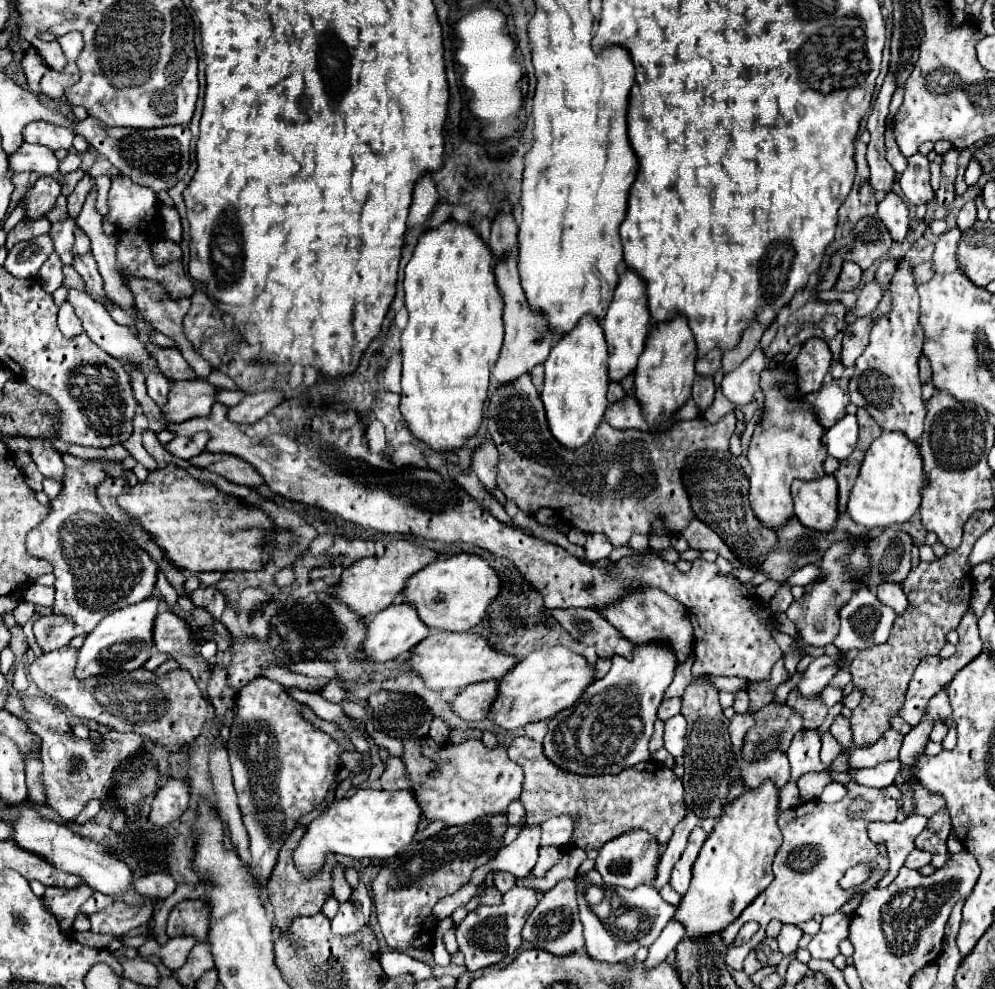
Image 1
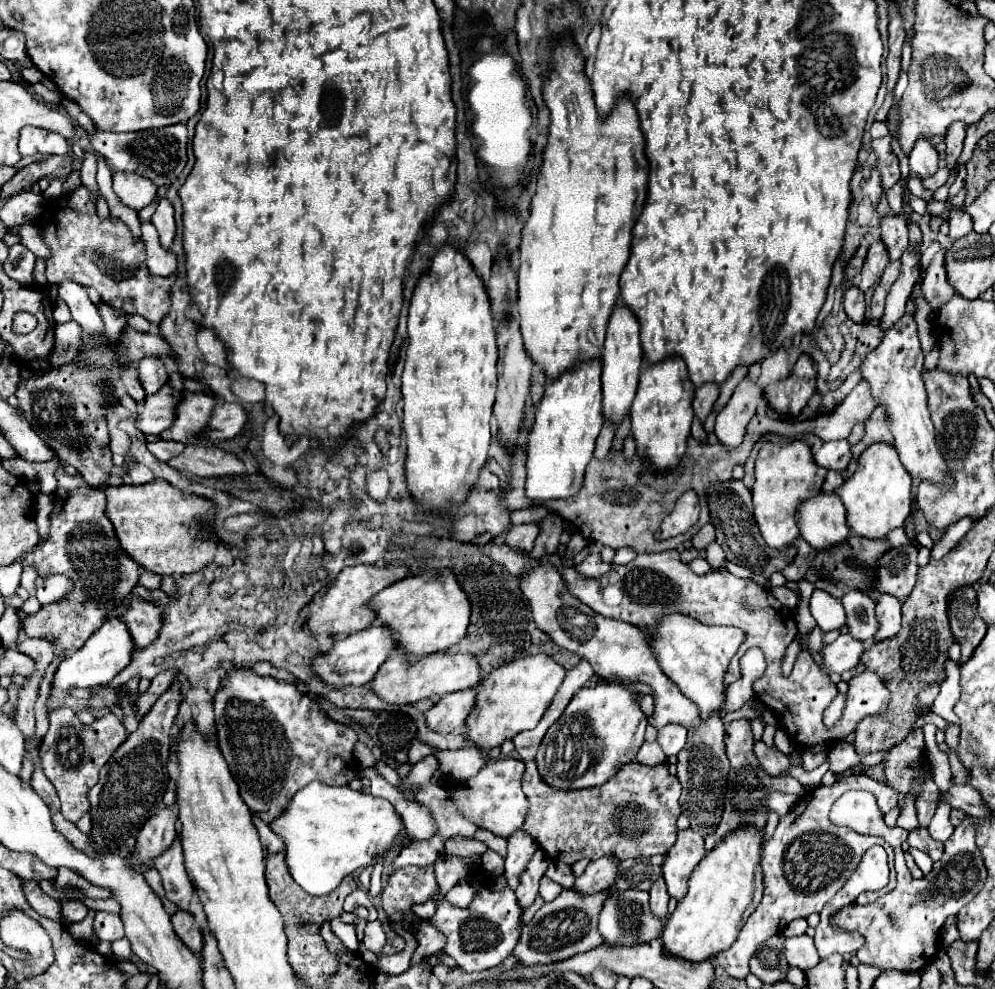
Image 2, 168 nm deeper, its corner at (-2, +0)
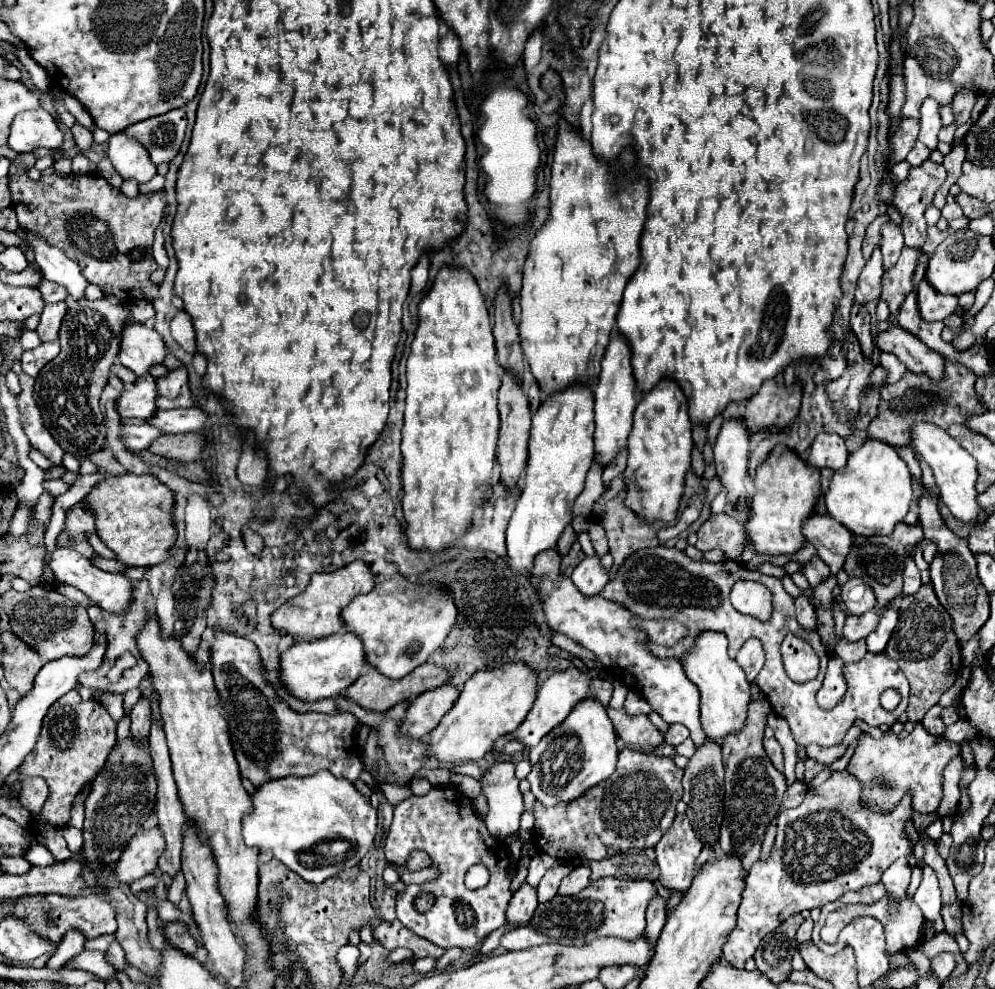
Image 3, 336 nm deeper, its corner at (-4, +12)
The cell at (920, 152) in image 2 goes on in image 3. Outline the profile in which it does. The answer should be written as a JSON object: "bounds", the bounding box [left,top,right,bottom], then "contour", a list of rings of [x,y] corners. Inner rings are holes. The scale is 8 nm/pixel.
{"bounds":[918,97,942,147],"contour":[[[926,97],[926,101],[922,103],[922,109],[920,109],[920,135],[918,135],[918,139],[926,147],[938,145],[938,131],[942,129],[938,109],[940,109],[940,105],[932,97]]]}

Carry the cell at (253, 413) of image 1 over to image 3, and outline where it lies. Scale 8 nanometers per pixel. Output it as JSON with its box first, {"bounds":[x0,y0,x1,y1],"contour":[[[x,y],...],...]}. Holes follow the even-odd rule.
{"bounds":[148,407,208,433],"contour":[[[190,407],[190,409],[168,409],[168,411],[156,411],[152,417],[148,417],[148,425],[162,429],[162,433],[188,433],[188,431],[202,431],[208,415],[202,413],[202,409]]]}

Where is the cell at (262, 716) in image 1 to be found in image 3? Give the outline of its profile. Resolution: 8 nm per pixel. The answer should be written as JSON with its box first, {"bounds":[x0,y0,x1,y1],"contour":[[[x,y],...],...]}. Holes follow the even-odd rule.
{"bounds":[210,627,364,785],"contour":[[[212,627],[214,631],[214,643],[210,647],[210,665],[216,689],[220,693],[220,699],[226,709],[226,719],[230,725],[230,737],[236,753],[236,761],[240,765],[240,775],[250,779],[252,785],[262,785],[270,779],[280,779],[286,775],[314,775],[320,769],[330,771],[336,777],[348,779],[354,783],[364,765],[358,755],[358,745],[352,739],[354,737],[354,725],[358,723],[354,715],[350,713],[336,713],[336,715],[324,715],[324,713],[294,713],[284,701],[280,701],[274,693],[274,689],[264,681],[262,675],[262,663],[260,653],[252,641],[246,637],[234,635],[228,629]]]}

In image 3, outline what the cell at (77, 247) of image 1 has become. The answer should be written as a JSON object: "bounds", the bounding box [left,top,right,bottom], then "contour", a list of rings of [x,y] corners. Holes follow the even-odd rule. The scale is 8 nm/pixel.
{"bounds":[8,173,166,301],"contour":[[[16,173],[8,181],[18,223],[62,249],[80,265],[86,281],[98,285],[104,295],[122,301],[124,295],[148,301],[158,295],[158,287],[150,283],[150,273],[158,267],[152,259],[152,243],[166,207],[160,193],[138,193],[136,199],[130,199],[98,173],[52,173],[38,181],[32,181],[26,173]]]}

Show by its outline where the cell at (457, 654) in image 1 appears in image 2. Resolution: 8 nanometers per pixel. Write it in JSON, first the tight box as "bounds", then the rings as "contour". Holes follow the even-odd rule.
{"bounds":[374,651,482,703],"contour":[[[394,651],[374,677],[374,693],[378,693],[388,703],[414,703],[436,695],[442,697],[454,691],[478,687],[480,681],[482,681],[482,671],[476,655],[432,653],[432,657],[424,657],[424,661],[416,661],[416,665],[408,665],[408,661],[404,661],[404,653]]]}

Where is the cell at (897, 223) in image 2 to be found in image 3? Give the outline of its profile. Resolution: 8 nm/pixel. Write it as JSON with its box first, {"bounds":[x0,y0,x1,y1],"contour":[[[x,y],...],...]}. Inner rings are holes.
{"bounds":[880,221,904,271],"contour":[[[892,221],[886,223],[882,227],[882,243],[880,243],[880,251],[882,251],[882,259],[884,259],[884,271],[894,267],[894,263],[900,257],[902,247],[904,247],[904,237],[902,237],[900,227],[894,225]]]}

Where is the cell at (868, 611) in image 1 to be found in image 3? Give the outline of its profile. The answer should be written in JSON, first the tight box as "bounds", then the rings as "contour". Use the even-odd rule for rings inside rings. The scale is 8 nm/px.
{"bounds":[840,577,876,615],"contour":[[[852,577],[842,585],[840,599],[850,615],[862,615],[862,613],[870,611],[872,607],[876,607],[874,591],[870,589],[868,583],[864,583],[858,577]]]}

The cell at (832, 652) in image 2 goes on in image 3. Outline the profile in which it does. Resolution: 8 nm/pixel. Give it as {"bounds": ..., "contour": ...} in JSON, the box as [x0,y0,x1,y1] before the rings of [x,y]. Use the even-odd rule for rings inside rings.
{"bounds":[842,609,884,641],"contour":[[[870,609],[870,613],[864,613],[862,617],[848,615],[844,629],[842,629],[842,637],[848,641],[858,641],[858,639],[868,637],[868,633],[876,629],[882,613],[884,613],[882,609]]]}

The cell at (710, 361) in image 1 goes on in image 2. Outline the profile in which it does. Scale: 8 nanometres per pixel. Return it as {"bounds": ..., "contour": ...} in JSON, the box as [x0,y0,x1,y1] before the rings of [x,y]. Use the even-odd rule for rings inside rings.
{"bounds":[694,383,720,423],"contour":[[[702,383],[700,387],[696,387],[696,395],[694,395],[694,413],[696,417],[700,417],[700,421],[704,423],[706,415],[712,411],[716,399],[718,399],[718,393],[720,393],[720,387],[718,383]]]}

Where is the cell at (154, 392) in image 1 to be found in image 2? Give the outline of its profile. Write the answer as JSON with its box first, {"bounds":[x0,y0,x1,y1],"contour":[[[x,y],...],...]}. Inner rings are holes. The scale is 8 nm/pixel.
{"bounds":[138,357,168,395],"contour":[[[160,357],[140,359],[138,361],[138,377],[148,395],[156,393],[158,389],[164,387],[164,383],[168,383],[168,373],[166,373],[166,367],[160,361]]]}

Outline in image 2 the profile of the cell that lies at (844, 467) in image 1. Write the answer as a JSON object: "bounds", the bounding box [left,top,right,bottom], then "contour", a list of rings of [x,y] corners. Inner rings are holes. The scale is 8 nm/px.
{"bounds":[846,407,892,477],"contour":[[[876,407],[874,409],[874,413],[866,419],[866,435],[864,435],[864,439],[862,441],[858,441],[854,447],[852,447],[852,461],[848,463],[848,469],[846,469],[846,475],[850,477],[854,471],[856,471],[856,467],[858,467],[858,457],[860,457],[860,453],[864,451],[864,449],[868,449],[872,443],[878,443],[878,441],[886,441],[888,439],[888,443],[892,445],[892,433],[890,433],[890,429],[888,429],[888,425],[886,425],[886,421],[884,421],[884,409],[882,407]]]}

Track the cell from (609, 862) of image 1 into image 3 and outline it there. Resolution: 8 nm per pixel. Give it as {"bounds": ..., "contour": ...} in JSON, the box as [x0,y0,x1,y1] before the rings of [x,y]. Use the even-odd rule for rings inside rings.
{"bounds":[558,867,590,895],"contour":[[[576,867],[570,875],[566,875],[562,879],[562,885],[558,887],[558,895],[580,893],[582,889],[586,889],[586,885],[590,885],[588,877],[590,877],[590,869],[588,867]]]}

